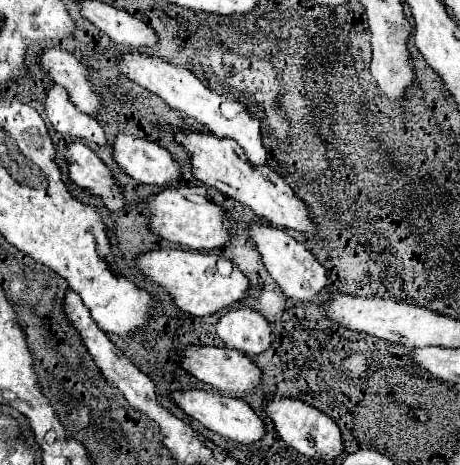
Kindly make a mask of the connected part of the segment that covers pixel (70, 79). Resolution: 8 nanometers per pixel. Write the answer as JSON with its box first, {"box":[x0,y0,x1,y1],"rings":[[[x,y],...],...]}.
{"box":[39,47,101,115],"rings":[[[55,47],[43,49],[39,53],[39,67],[51,77],[53,83],[67,89],[69,101],[83,113],[93,115],[101,107],[101,99],[89,85],[89,69],[71,53]]]}

